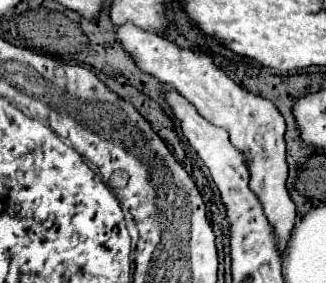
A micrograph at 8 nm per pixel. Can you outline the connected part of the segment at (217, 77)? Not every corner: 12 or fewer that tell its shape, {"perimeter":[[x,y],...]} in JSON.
{"perimeter":[[116,30],[138,68],[176,88],[250,152],[250,188],[280,252],[296,206],[286,122],[206,54]]}

